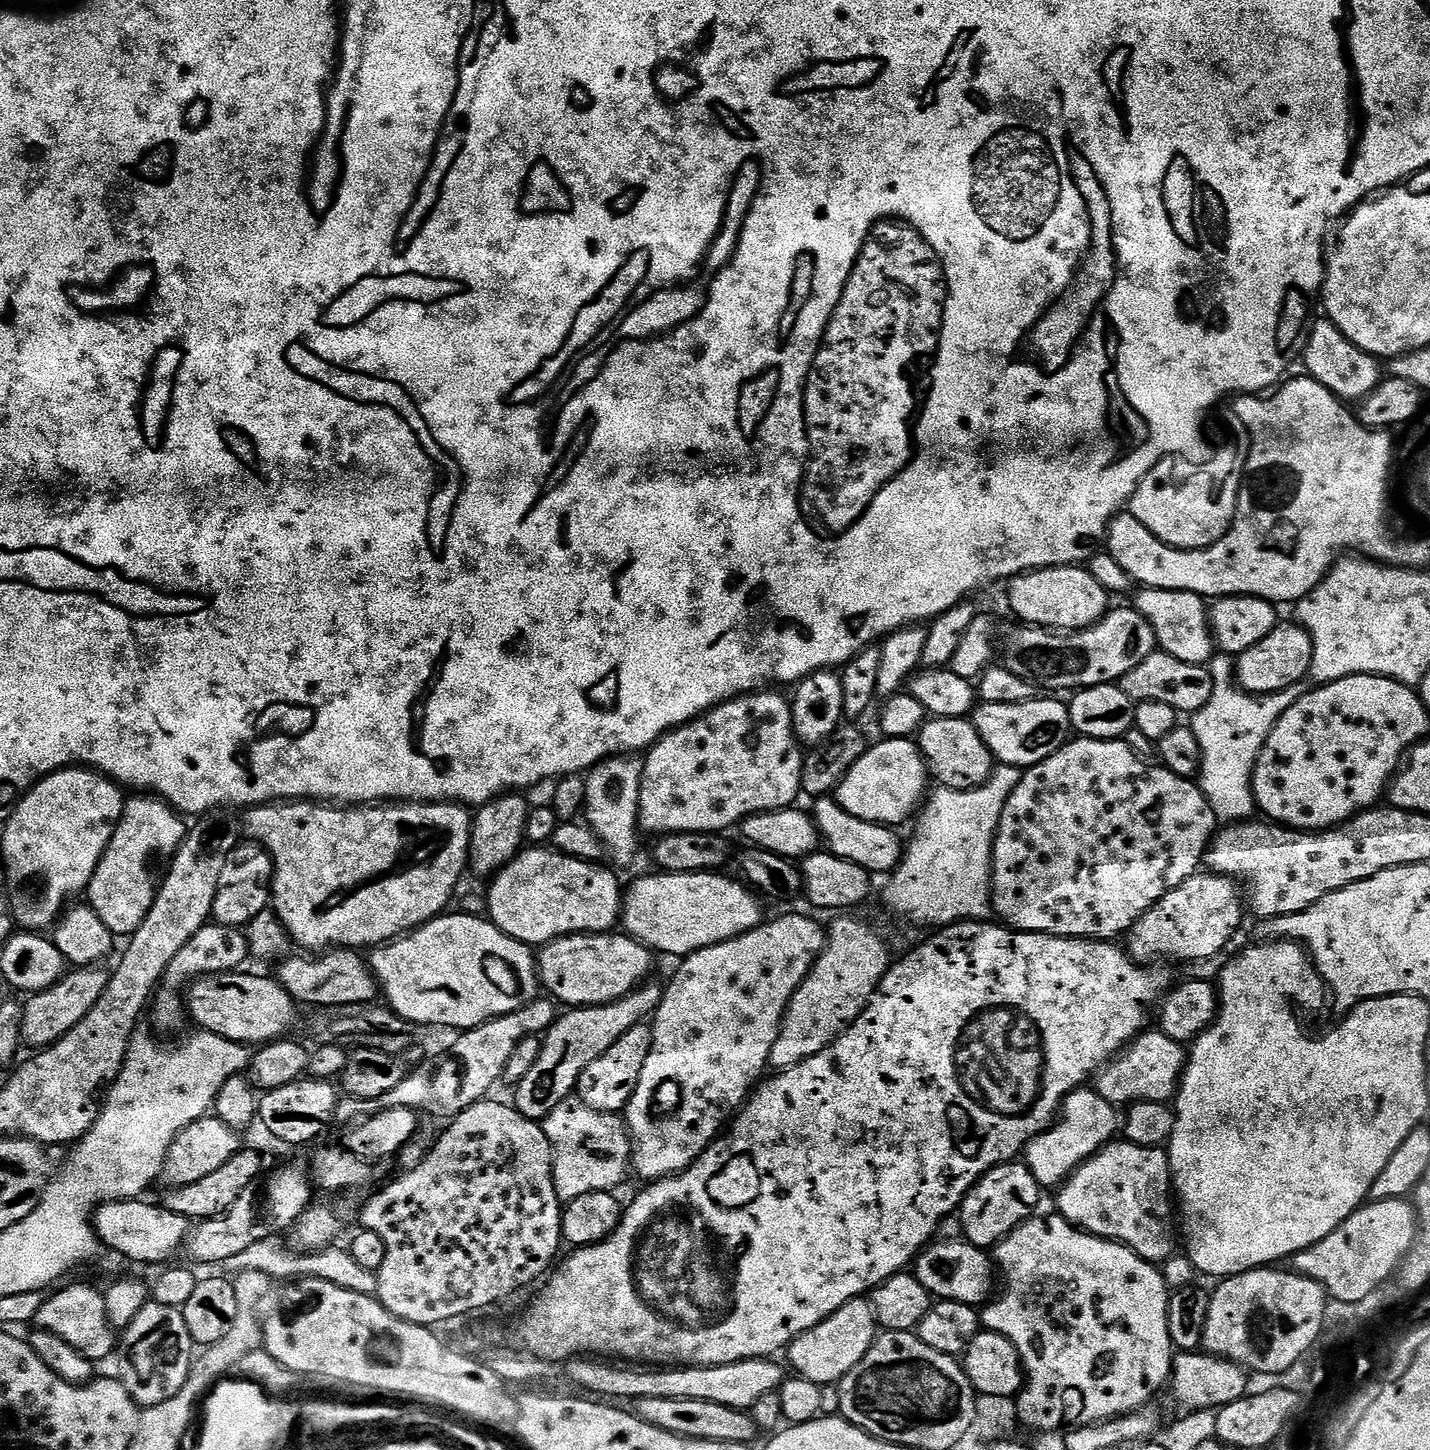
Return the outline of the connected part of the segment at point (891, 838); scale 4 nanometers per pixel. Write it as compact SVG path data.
M820 798L810 808L810 815L816 821L816 829L820 831L820 838L823 847L832 852L838 858L846 858L846 862L858 862L867 872L879 874L891 873L897 866L906 851L905 845L900 844L899 831L883 824L871 824L865 820L854 818L842 806L837 804L835 799Z

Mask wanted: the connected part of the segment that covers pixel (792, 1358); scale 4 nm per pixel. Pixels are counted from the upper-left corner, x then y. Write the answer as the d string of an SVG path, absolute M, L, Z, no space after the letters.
M857 1298L846 1302L846 1306L830 1314L830 1318L818 1322L818 1326L794 1338L786 1349L786 1357L797 1377L819 1385L839 1385L844 1376L866 1358L877 1335L876 1311L867 1299Z

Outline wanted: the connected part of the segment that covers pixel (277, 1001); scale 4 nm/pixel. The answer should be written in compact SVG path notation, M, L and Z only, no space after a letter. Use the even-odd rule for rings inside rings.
M245 970L235 972L220 972L216 976L202 976L193 980L186 992L186 1012L197 1025L197 1029L213 1032L222 1038L230 1038L239 1044L249 1046L263 1046L272 1043L274 1040L287 1037L288 1032L296 1024L296 1011L298 1005L291 994L285 990L279 979L268 976L251 976Z

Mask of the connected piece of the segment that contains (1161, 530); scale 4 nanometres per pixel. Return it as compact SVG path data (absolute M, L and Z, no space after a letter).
M1160 461L1151 471L1143 476L1137 484L1134 493L1128 503L1129 515L1132 515L1154 536L1169 548L1180 551L1192 551L1194 549L1208 548L1228 532L1232 526L1233 518L1236 516L1237 498L1240 486L1206 486L1206 484L1194 484L1196 478L1188 476L1180 480L1180 468L1172 466L1167 461Z

